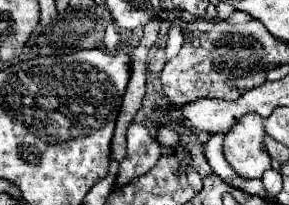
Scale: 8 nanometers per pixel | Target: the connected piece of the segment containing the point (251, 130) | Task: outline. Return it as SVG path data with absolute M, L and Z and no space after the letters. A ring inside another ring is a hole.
M246 114L224 136L224 158L244 180L262 178L262 174L270 170L262 124L258 114Z

